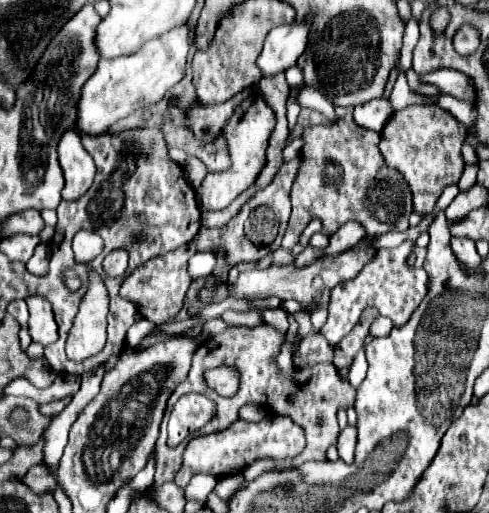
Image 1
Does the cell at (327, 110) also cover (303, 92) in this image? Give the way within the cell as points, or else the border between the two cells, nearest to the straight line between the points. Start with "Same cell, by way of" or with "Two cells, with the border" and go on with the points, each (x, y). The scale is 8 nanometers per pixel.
Same cell, by way of (316, 100)

